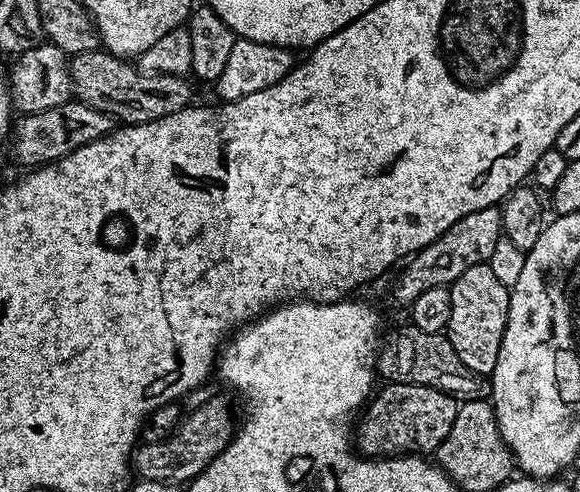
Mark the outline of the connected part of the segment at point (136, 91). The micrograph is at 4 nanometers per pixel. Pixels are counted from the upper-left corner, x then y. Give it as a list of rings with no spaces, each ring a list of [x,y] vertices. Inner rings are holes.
[[[102,49],[74,55],[71,67],[72,93],[91,108],[105,112],[124,125],[149,123],[190,105],[191,88],[182,75],[144,74],[136,65]]]

